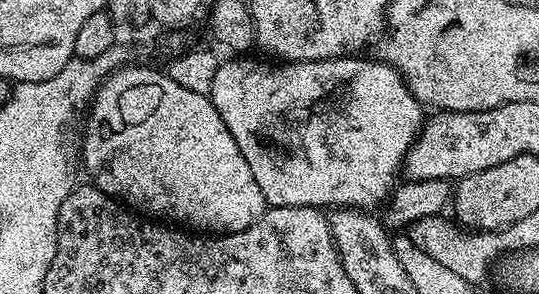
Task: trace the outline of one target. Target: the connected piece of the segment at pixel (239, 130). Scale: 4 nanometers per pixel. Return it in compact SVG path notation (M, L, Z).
M233 56L230 62L222 61L215 74L214 84L207 95L215 104L219 116L223 116L223 124L227 124L227 132L235 136L235 144L239 144L239 152L243 152L243 160L247 160L251 168L251 176L255 176L255 184L259 184L259 192L263 192L269 206L315 206L318 208L352 208L368 211L369 206L380 207L390 197L399 178L399 171L404 167L407 152L412 148L423 125L423 107L415 100L415 96L402 80L400 72L391 68L386 62L365 58L366 56L346 56L328 58L318 62L256 62L252 56Z

